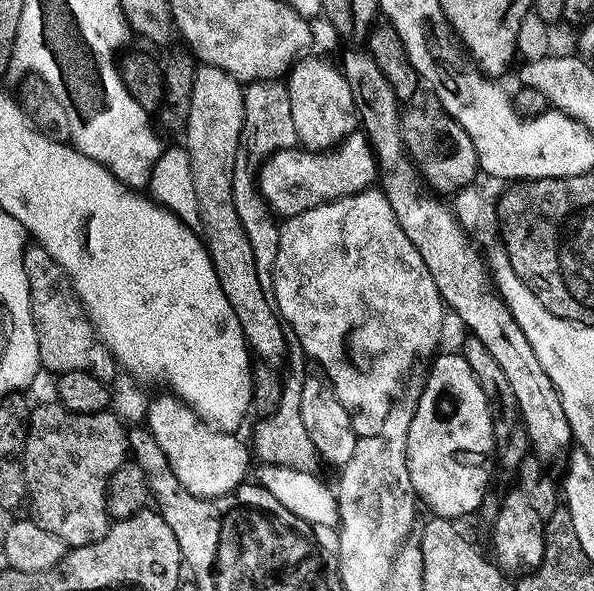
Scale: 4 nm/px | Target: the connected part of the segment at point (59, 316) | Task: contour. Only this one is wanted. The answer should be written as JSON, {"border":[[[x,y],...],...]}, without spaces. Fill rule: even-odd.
{"border":[[[29,246],[25,250],[25,269],[29,283],[29,309],[37,331],[42,369],[46,373],[53,372],[52,374],[73,370],[87,371],[96,379],[111,381],[112,376],[119,372],[119,365],[98,338],[63,266],[59,266],[59,262],[51,258],[47,250]]]}

